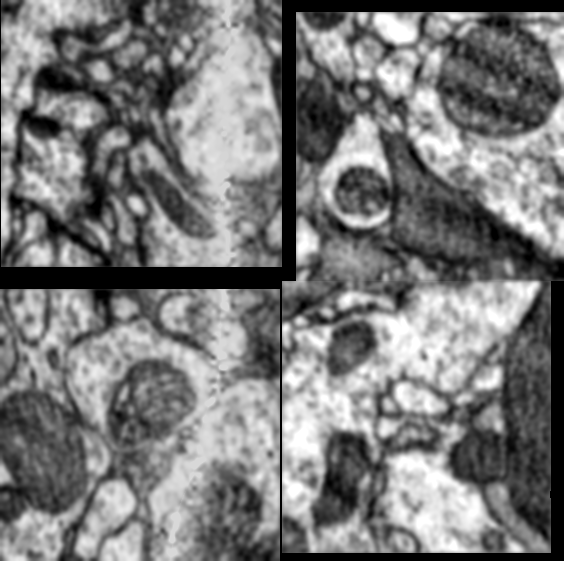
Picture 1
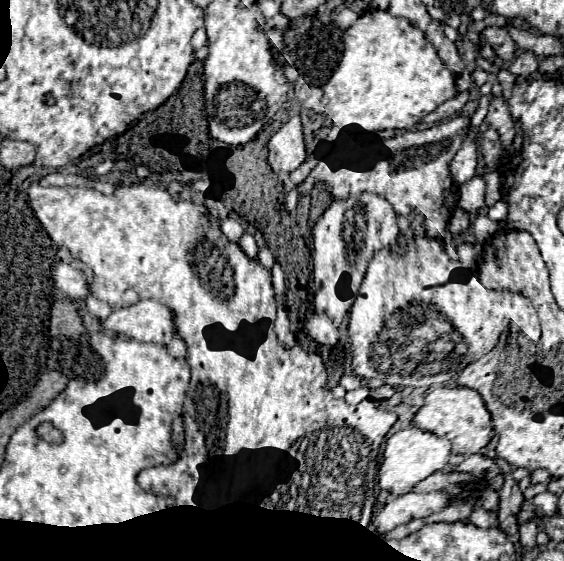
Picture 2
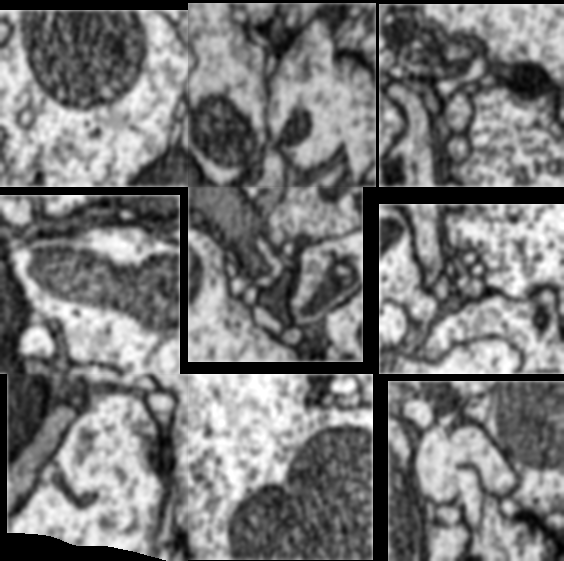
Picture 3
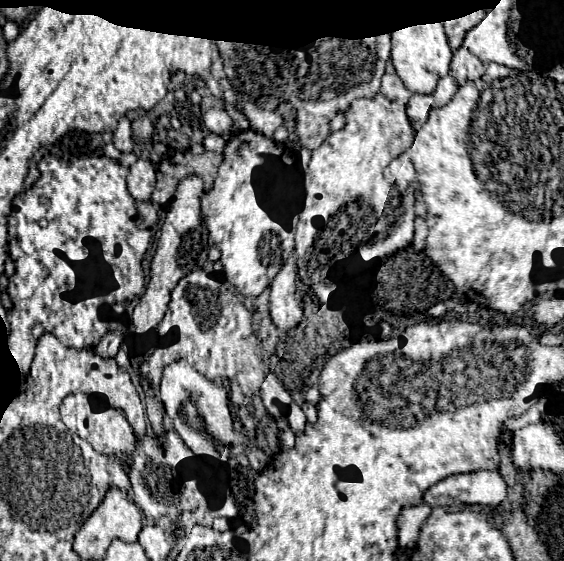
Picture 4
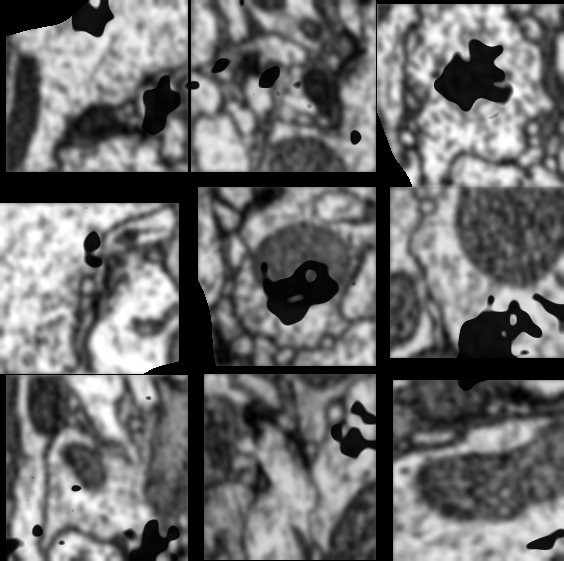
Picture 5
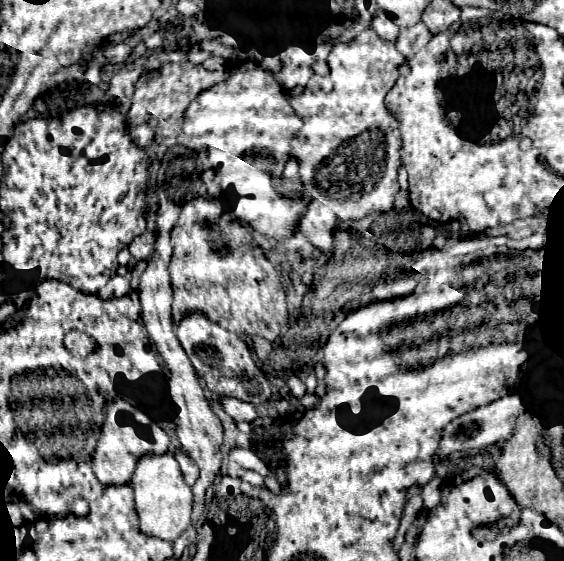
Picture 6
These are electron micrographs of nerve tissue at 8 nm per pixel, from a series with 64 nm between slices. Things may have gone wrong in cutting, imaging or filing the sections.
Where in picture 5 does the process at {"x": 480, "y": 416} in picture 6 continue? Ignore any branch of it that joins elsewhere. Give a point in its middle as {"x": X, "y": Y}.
{"x": 151, "y": 229}

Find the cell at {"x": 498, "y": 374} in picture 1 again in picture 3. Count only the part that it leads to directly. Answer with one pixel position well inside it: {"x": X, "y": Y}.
{"x": 35, "y": 340}

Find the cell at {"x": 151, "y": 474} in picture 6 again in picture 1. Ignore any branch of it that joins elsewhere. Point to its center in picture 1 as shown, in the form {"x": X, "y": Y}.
{"x": 121, "y": 557}

